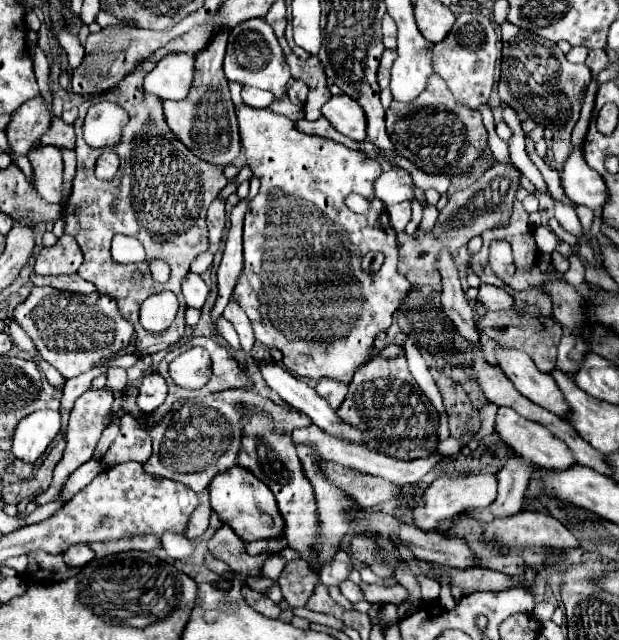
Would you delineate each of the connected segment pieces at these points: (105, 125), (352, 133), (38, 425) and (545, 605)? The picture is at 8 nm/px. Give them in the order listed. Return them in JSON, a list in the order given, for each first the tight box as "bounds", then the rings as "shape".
[{"bounds":[84,102,128,148],"shape":[[[98,102],[90,106],[84,118],[84,140],[90,148],[114,146],[122,138],[122,130],[128,124],[128,114],[112,102]]]},{"bounds":[322,94,368,142],"shape":[[[346,94],[332,96],[322,108],[322,116],[328,118],[330,124],[344,136],[348,136],[356,142],[366,140],[368,120],[364,118],[362,106],[356,100],[352,100],[350,96],[346,96]]]},{"bounds":[12,410,60,464],"shape":[[[36,410],[18,422],[12,436],[12,454],[34,464],[54,436],[60,432],[60,412],[58,410]]]},{"bounds":[532,601,556,622],"shape":[[[546,601],[537,603],[532,611],[532,614],[537,617],[541,622],[550,620],[556,606]]]}]

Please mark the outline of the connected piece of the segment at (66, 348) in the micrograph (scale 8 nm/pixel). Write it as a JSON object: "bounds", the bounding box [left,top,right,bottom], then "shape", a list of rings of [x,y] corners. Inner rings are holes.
{"bounds":[14,288,134,378],"shape":[[[32,288],[30,296],[14,310],[14,320],[16,314],[18,326],[32,338],[40,356],[64,378],[80,376],[94,366],[112,360],[120,350],[128,348],[134,334],[132,324],[120,316],[116,302],[100,294],[82,296],[56,288]]]}

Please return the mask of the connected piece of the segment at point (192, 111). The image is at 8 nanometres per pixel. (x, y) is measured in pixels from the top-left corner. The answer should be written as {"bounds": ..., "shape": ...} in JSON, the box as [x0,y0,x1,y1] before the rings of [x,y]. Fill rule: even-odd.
{"bounds":[164,30,242,166],"shape":[[[228,30],[216,32],[216,38],[212,38],[212,42],[194,56],[194,82],[188,96],[178,102],[168,102],[170,106],[164,106],[164,118],[176,138],[180,138],[180,142],[184,142],[184,146],[188,146],[196,158],[214,166],[228,166],[242,148],[236,126],[236,110],[230,100],[228,80],[222,70],[226,42]]]}

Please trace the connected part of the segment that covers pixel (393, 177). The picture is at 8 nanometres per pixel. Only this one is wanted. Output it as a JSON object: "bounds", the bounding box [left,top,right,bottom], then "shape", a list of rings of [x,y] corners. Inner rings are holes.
{"bounds":[374,168,412,206],"shape":[[[390,168],[376,180],[374,192],[386,206],[412,198],[412,176],[404,168]]]}

